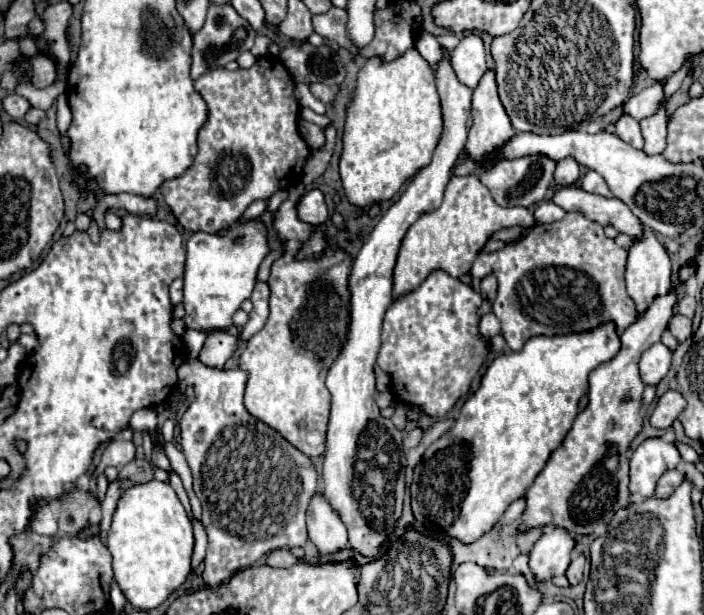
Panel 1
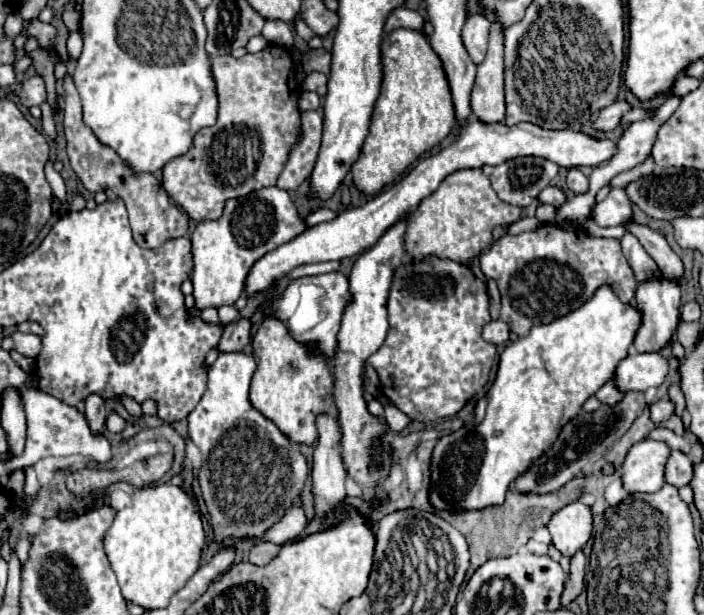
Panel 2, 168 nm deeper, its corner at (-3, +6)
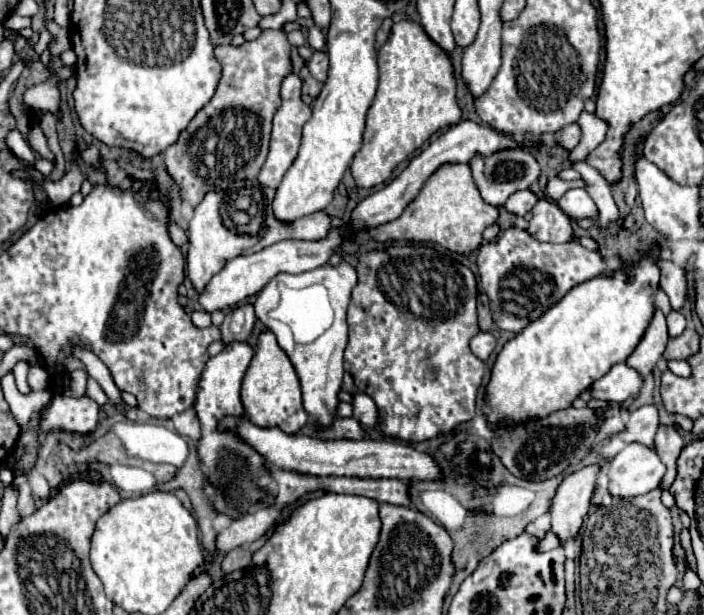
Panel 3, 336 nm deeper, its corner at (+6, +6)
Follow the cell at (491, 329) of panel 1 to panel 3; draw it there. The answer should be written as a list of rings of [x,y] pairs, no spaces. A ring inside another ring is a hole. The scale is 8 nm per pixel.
[[[479,332],[477,336],[471,338],[471,352],[479,358],[479,360],[487,360],[491,356],[491,352],[495,350],[495,338],[491,332]]]

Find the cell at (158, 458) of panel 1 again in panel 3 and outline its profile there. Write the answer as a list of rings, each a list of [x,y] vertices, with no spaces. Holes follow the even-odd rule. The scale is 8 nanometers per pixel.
[[[71,344],[71,354],[77,356],[77,358],[85,364],[89,376],[99,382],[99,386],[103,388],[103,392],[109,396],[109,400],[111,400],[113,404],[117,404],[117,406],[123,404],[123,402],[121,402],[121,396],[119,396],[119,388],[115,386],[115,382],[113,382],[109,370],[107,370],[107,366],[105,366],[91,350],[81,348],[81,346],[77,346],[77,344]]]

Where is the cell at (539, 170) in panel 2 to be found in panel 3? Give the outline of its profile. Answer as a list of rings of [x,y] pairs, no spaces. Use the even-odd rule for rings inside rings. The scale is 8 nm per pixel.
[[[521,148],[499,150],[499,152],[495,152],[495,154],[487,156],[487,158],[475,154],[475,158],[471,158],[469,166],[471,166],[471,170],[473,170],[473,178],[475,178],[475,184],[477,184],[477,188],[479,188],[481,198],[483,198],[487,204],[497,206],[497,208],[503,206],[505,200],[507,200],[513,192],[525,190],[525,188],[529,188],[533,182],[537,182],[539,172],[541,172],[537,160],[535,160],[529,152],[525,152],[525,150],[521,150]]]

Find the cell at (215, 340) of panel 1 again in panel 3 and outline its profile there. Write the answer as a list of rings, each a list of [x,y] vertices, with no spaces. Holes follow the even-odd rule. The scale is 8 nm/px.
[[[241,304],[239,308],[235,308],[233,312],[229,312],[221,324],[221,340],[225,344],[229,342],[241,342],[247,340],[253,324],[255,324],[255,310],[253,304]]]

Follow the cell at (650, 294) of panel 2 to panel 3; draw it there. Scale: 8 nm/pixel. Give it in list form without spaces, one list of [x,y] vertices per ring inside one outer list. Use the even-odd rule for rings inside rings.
[[[661,310],[655,312],[645,336],[641,338],[639,346],[635,348],[635,352],[627,358],[627,366],[631,366],[633,370],[637,370],[641,376],[647,376],[659,362],[659,358],[665,352],[665,346],[669,342],[669,334],[667,334],[667,322]]]

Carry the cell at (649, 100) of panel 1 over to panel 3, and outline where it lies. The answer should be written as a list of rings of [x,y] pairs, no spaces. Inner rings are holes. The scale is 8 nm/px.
[[[567,124],[563,130],[559,130],[559,138],[557,138],[557,146],[571,150],[579,144],[581,140],[581,128],[579,124]]]

